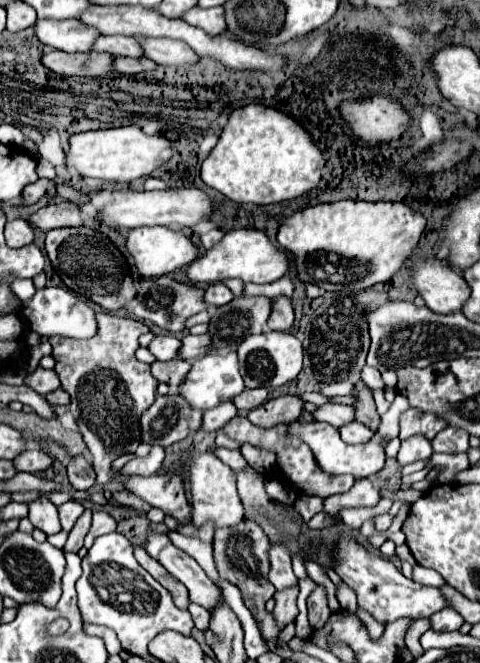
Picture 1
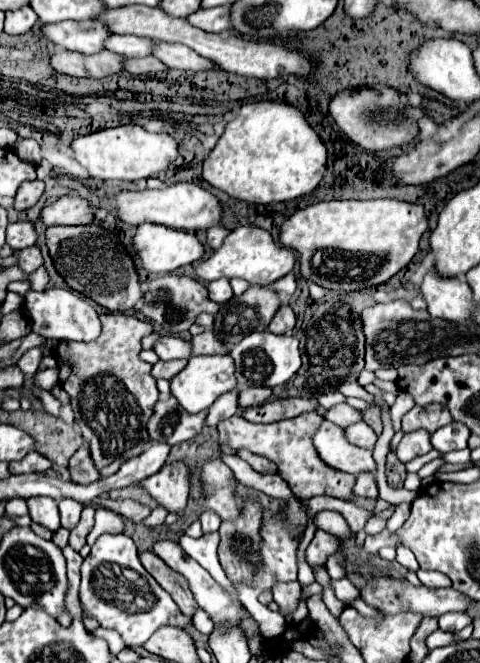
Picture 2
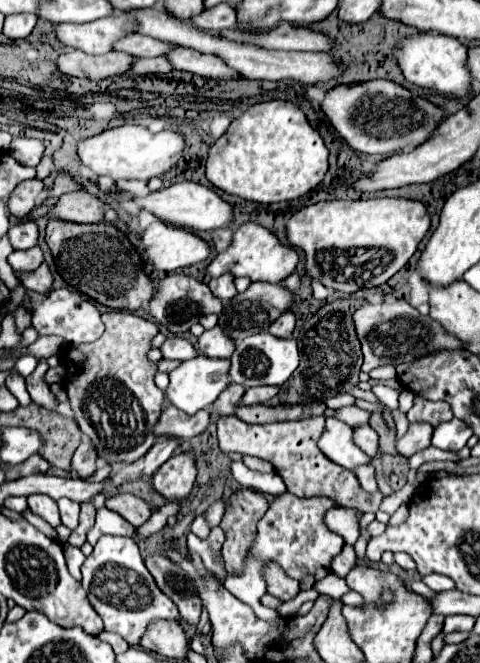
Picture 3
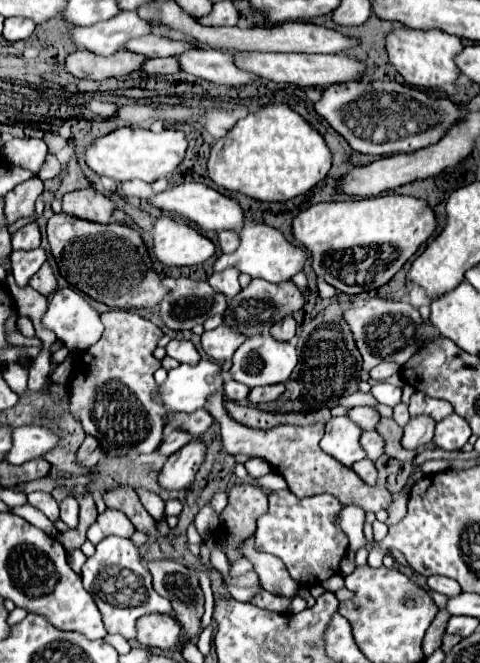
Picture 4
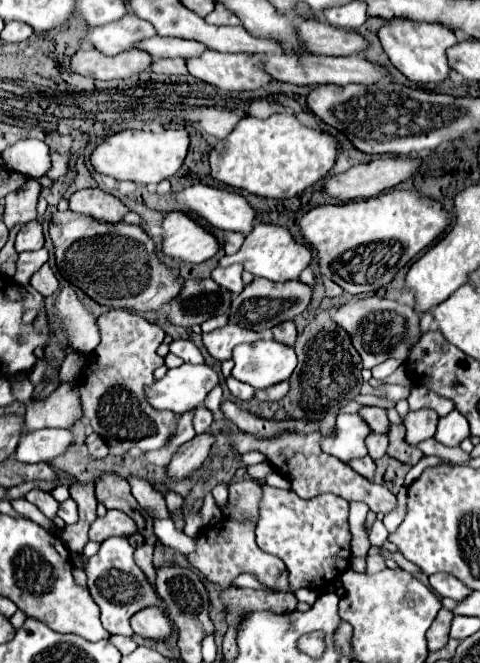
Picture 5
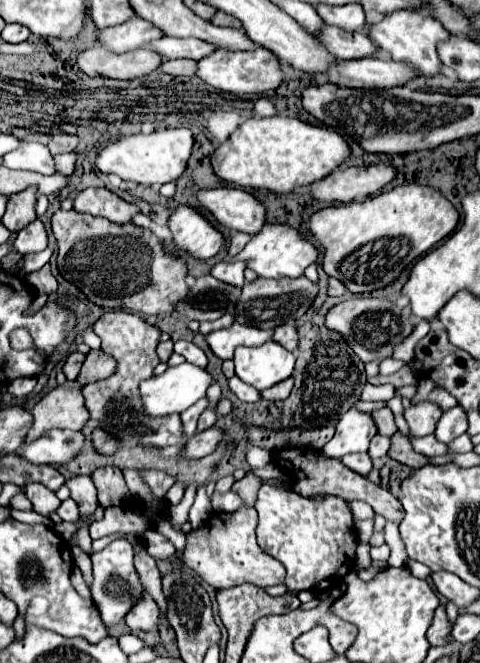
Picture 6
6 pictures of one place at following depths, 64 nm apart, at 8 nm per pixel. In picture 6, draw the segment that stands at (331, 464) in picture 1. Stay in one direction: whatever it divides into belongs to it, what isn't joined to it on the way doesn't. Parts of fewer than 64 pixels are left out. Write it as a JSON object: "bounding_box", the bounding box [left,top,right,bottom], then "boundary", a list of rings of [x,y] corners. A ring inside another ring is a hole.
{"bounding_box":[322,408,376,458],"boundary":[[[350,408],[340,418],[334,438],[322,448],[322,452],[330,458],[342,458],[344,454],[352,452],[366,452],[372,436],[376,436],[372,416]]]}

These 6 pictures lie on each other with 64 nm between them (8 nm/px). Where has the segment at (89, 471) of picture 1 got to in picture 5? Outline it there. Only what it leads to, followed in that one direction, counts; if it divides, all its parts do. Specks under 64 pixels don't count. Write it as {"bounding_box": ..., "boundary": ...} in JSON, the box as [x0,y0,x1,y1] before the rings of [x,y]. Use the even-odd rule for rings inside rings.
{"bounding_box":[84,432,108,458],"boundary":[[[94,432],[88,436],[84,450],[92,456],[92,458],[104,458],[108,456],[108,444],[104,444],[102,436],[96,436]]]}

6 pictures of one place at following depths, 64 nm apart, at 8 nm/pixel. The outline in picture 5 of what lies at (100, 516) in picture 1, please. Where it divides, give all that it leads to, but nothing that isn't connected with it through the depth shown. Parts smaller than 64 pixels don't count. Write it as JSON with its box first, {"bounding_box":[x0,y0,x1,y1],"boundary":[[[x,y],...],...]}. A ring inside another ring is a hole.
{"bounding_box":[90,510,137,542],"boundary":[[[108,510],[104,518],[96,518],[90,526],[90,540],[102,542],[110,536],[130,537],[137,532],[136,522],[122,510]]]}

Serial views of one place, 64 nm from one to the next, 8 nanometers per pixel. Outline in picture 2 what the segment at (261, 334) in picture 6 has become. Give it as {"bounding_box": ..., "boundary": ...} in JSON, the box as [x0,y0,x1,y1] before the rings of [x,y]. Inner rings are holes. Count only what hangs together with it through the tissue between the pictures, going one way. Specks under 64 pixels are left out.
{"bounding_box":[192,330,226,354],"boundary":[[[204,330],[202,334],[192,338],[192,354],[226,354],[226,346],[218,340],[214,330]]]}

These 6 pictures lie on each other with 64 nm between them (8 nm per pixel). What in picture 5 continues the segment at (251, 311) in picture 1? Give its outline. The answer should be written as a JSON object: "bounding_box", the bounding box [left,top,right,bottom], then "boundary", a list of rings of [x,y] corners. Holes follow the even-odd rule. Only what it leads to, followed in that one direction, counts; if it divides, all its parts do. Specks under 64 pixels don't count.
{"bounding_box":[230,278,312,332],"boundary":[[[254,278],[252,284],[248,284],[238,296],[234,296],[232,306],[230,306],[230,322],[244,326],[256,332],[264,332],[274,328],[276,324],[282,324],[286,320],[292,320],[294,316],[302,314],[312,298],[312,288],[308,288],[308,284],[302,284],[300,280],[288,280],[288,282],[270,282],[264,278]]]}

